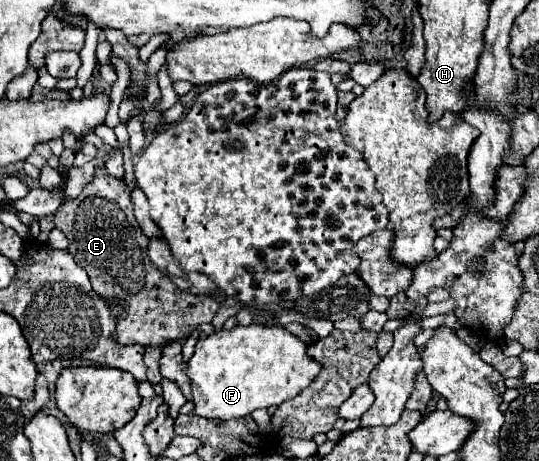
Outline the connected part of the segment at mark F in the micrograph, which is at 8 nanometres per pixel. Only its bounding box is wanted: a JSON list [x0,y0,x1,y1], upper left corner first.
[188,327,320,419]

